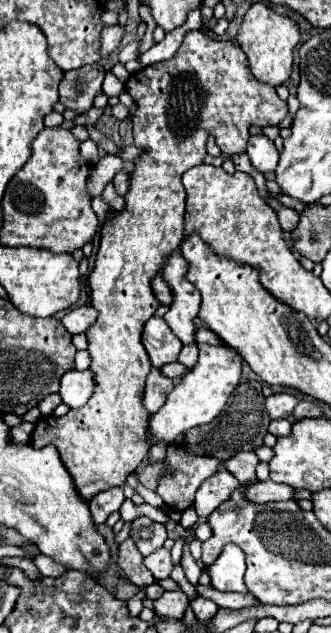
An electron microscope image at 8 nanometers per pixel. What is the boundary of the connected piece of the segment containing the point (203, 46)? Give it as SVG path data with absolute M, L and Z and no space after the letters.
M190 30L184 36L178 52L164 62L156 62L152 66L142 68L132 74L126 82L128 94L138 104L134 122L134 146L146 148L142 156L136 158L134 174L130 176L130 190L124 196L126 208L122 212L114 212L104 230L100 248L96 252L94 268L88 276L90 284L90 304L98 310L96 324L86 332L88 336L88 352L92 356L92 374L96 376L96 388L92 398L84 404L84 408L70 409L64 416L42 416L36 422L30 444L42 448L52 444L58 448L64 468L70 472L74 480L76 492L84 502L90 502L98 492L104 492L114 486L124 486L126 478L144 462L152 442L148 442L148 422L150 414L142 404L144 384L152 370L148 354L142 346L142 328L154 316L160 302L152 294L152 278L162 272L166 260L174 250L180 248L184 240L184 202L186 192L182 186L182 174L192 166L200 164L206 156L206 138L214 136L222 156L242 154L246 150L246 142L250 138L248 128L252 124L270 126L280 124L286 116L286 102L280 100L276 90L260 80L256 80L250 72L248 58L240 46L214 40L200 30Z

